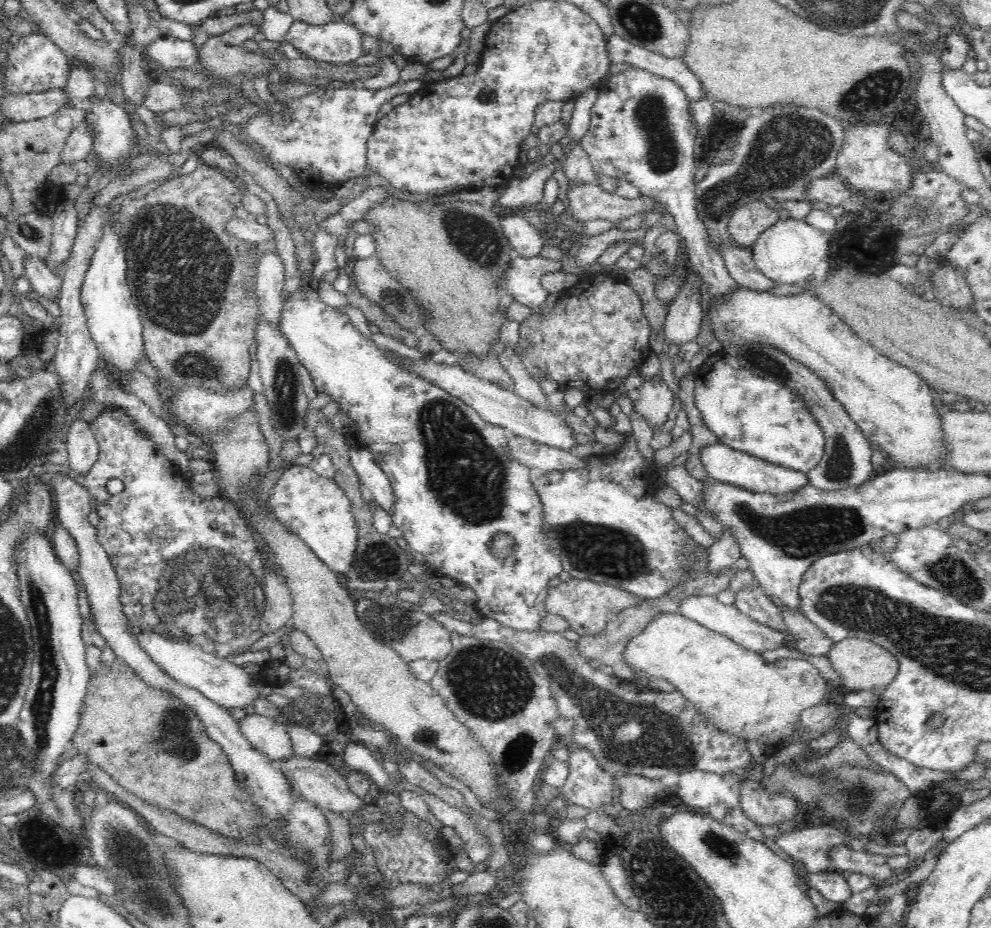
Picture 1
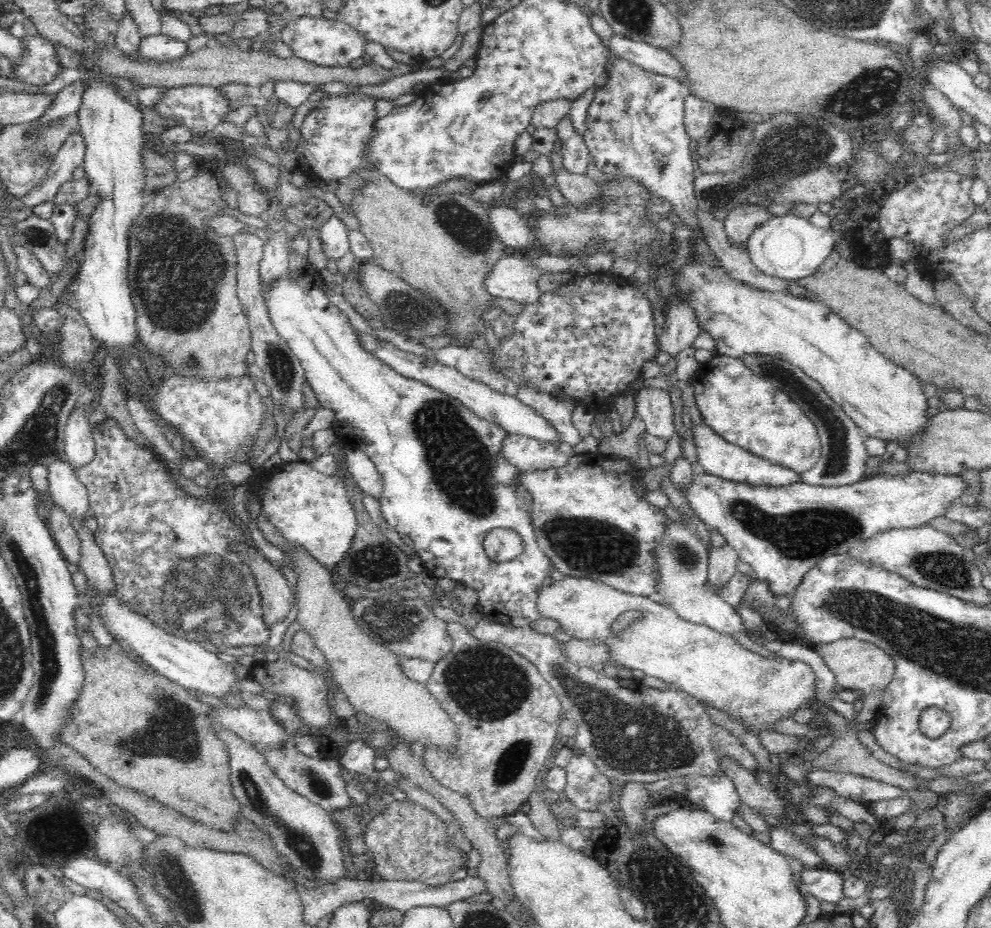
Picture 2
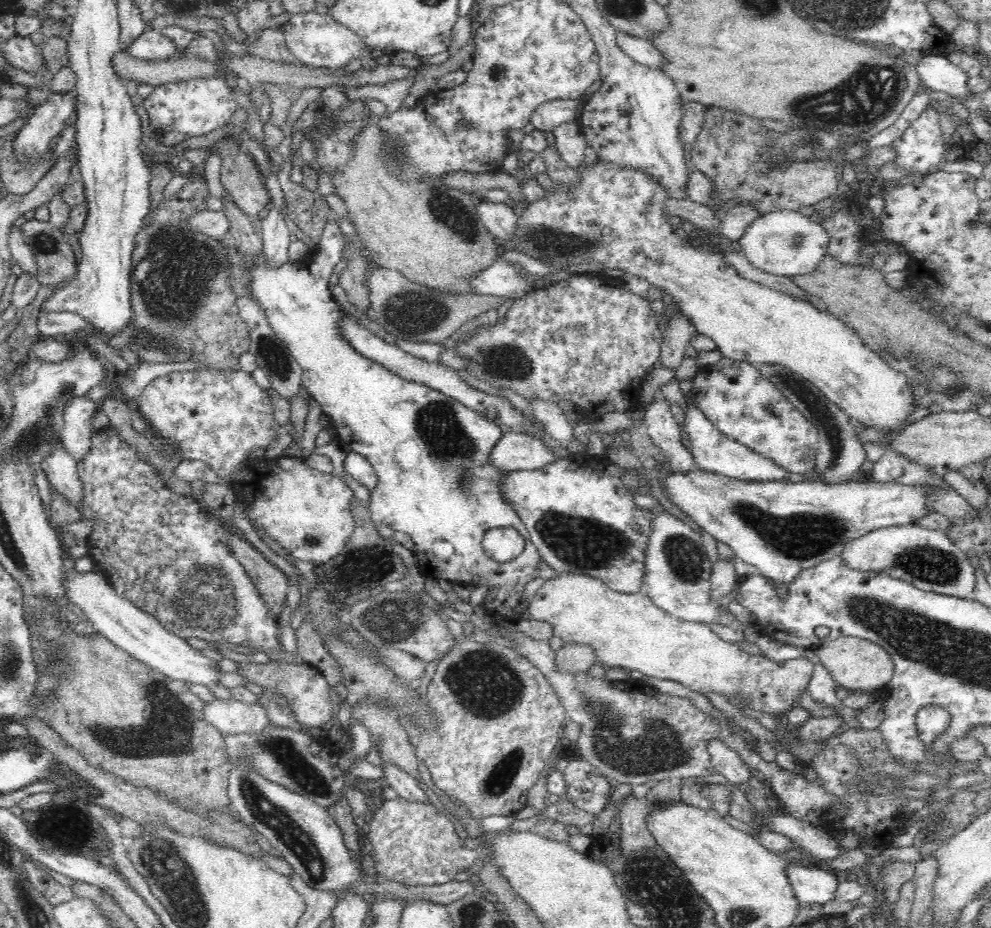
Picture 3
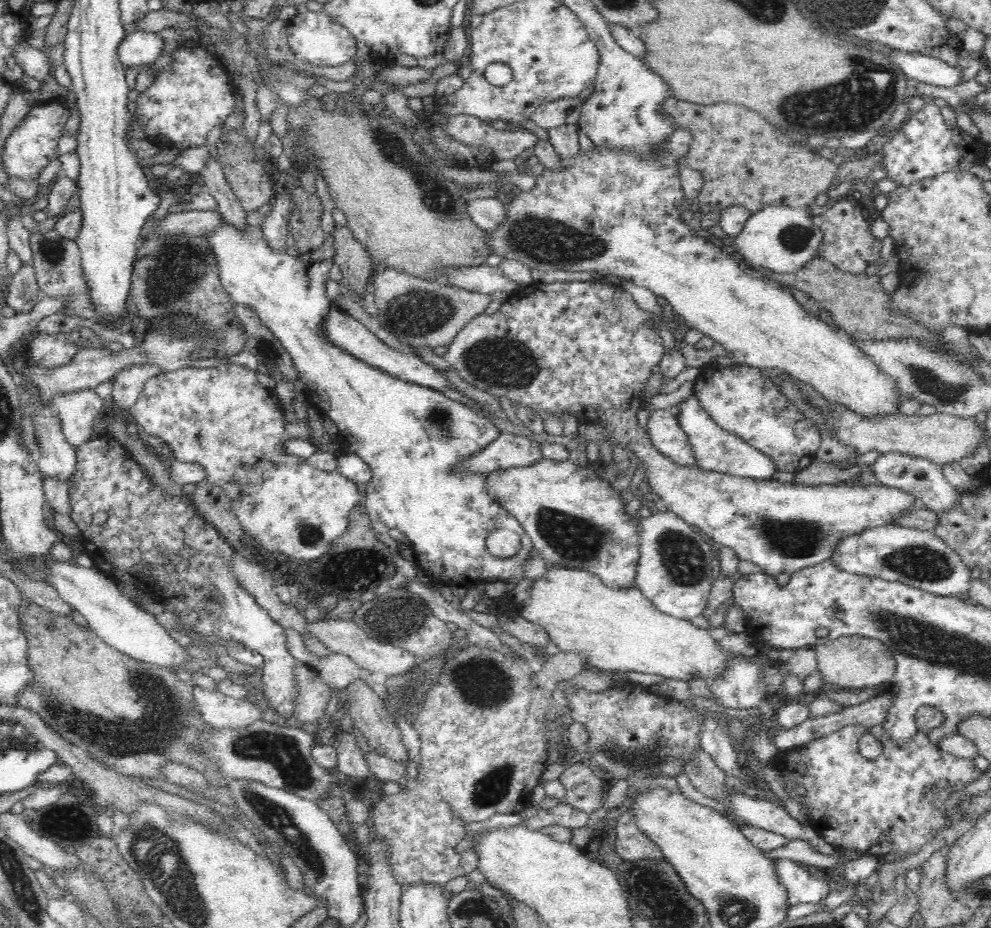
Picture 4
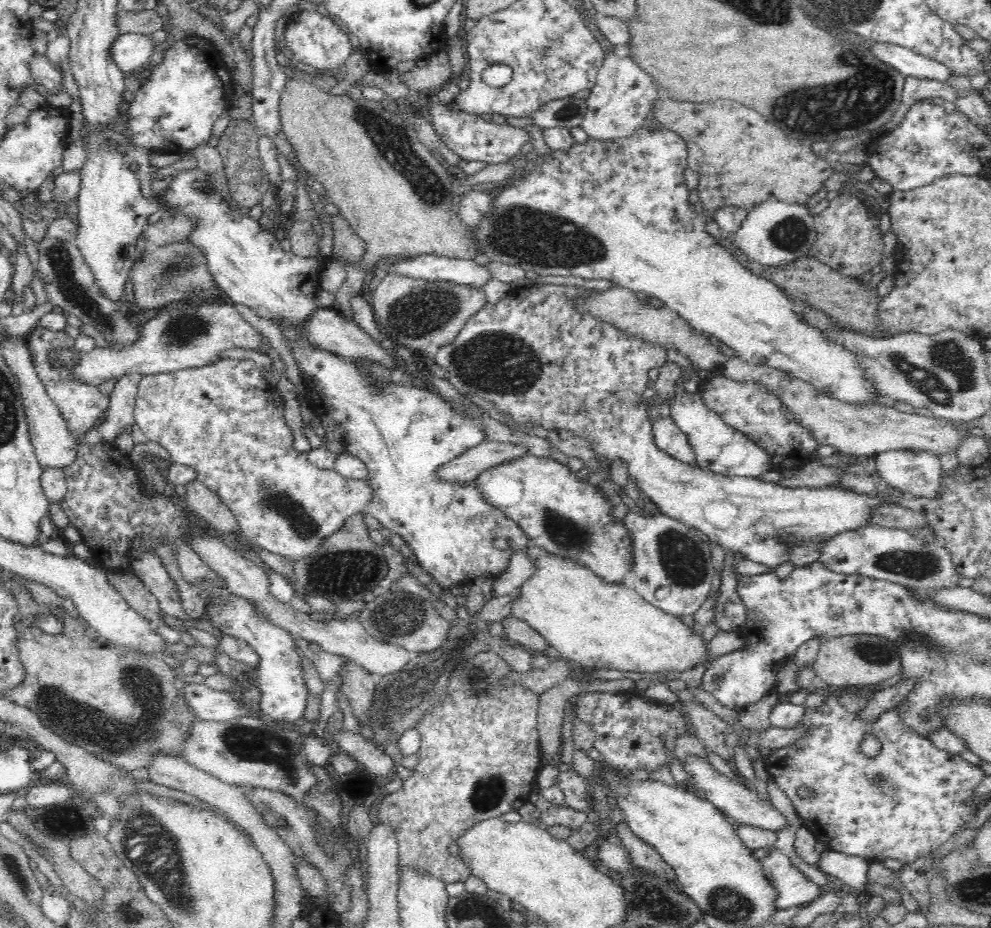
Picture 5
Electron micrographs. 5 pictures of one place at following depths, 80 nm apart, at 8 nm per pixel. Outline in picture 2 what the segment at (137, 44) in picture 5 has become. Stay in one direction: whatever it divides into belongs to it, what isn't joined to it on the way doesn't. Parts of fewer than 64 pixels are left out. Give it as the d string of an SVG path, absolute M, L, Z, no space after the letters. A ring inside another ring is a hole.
M162 33L142 38L142 44L140 44L138 49L140 49L140 54L145 59L154 59L162 63L181 60L189 54L186 42L162 35Z

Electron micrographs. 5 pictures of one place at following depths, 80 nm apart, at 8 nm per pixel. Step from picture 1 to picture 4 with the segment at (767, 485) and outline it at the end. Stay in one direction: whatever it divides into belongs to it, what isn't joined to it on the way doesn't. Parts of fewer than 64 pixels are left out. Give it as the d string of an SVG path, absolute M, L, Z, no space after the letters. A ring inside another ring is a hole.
M693 394L686 397L679 406L678 421L684 433L688 436L688 445L693 450L695 464L706 471L720 472L739 476L743 479L771 479L778 472L778 467L769 456L756 450L750 444L730 435L718 427L711 416L702 408L699 400Z

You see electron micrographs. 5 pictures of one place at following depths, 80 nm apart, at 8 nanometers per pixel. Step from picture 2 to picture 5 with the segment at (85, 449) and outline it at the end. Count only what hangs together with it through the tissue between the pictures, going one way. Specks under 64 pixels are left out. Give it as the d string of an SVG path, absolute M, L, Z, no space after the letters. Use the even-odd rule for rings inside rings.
M40 326L36 327L26 339L38 378L45 384L47 395L59 408L62 418L66 421L68 433L74 437L74 441L80 444L86 434L95 428L96 422L99 422L100 416L107 410L109 397L91 384L71 382L73 378L71 378L70 372L82 356L82 352L74 347L74 342L75 339L64 331L52 332Z

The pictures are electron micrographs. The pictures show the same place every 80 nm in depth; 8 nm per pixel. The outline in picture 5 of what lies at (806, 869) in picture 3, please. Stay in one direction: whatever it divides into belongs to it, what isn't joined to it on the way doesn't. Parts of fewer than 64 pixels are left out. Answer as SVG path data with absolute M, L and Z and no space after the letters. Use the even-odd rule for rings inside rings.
M778 848L768 849L768 856L762 858L766 875L770 877L772 885L778 887L778 898L781 910L811 904L813 900L822 896L822 888L808 880L789 858L784 856Z

